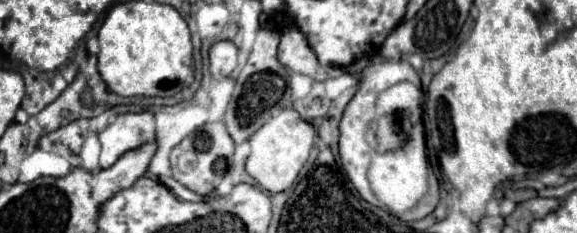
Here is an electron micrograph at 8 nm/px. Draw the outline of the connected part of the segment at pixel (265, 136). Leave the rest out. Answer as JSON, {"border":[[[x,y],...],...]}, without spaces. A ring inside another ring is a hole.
{"border":[[[283,109],[281,113],[273,115],[263,127],[259,127],[251,137],[251,153],[247,157],[247,173],[269,193],[287,191],[293,181],[297,179],[299,171],[303,169],[305,161],[309,159],[309,151],[315,141],[315,129],[311,123],[301,119],[295,109]]]}

